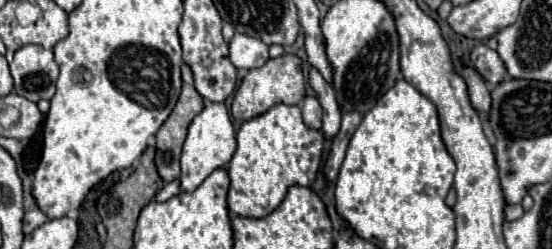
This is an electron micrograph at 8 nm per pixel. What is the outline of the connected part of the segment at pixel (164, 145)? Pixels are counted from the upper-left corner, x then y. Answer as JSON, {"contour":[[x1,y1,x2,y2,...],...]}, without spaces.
{"contour":[[187,64,181,66,183,72,183,90,177,100,177,106,165,120,165,124,157,130,157,154,155,164,163,182,171,182,179,176,179,156,181,146,187,136,187,128,191,120,203,110,203,98,193,86,193,72]]}

